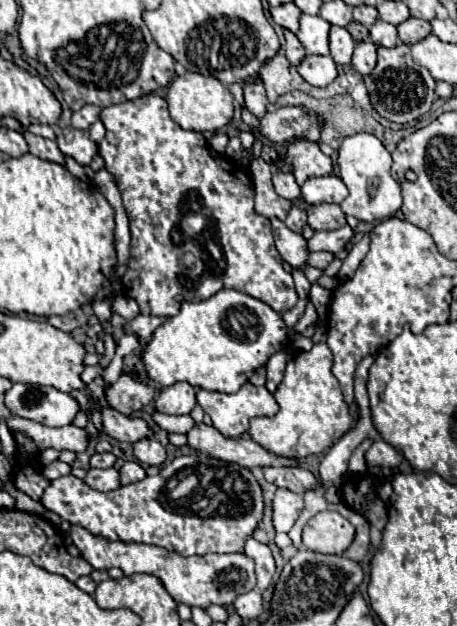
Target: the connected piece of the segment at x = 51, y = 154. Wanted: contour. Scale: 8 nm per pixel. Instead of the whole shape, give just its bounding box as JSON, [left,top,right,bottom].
[23,132,65,164]

